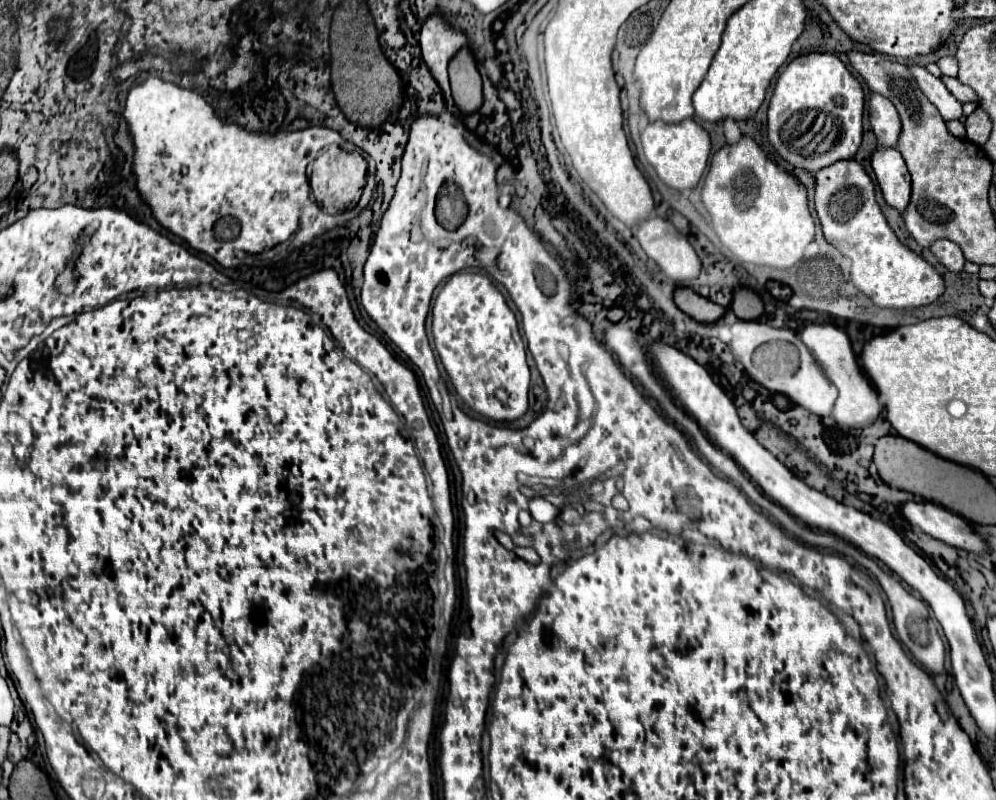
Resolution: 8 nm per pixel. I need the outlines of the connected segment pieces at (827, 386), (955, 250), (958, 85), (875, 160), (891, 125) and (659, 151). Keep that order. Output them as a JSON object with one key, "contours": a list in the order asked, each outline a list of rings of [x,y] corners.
{"contours":[[[[737,321],[731,325],[731,335],[729,349],[755,383],[773,393],[787,395],[793,405],[801,405],[819,417],[831,415],[837,397],[835,385],[823,377],[823,371],[815,365],[815,359],[791,329],[775,329],[757,321]]],[[[939,239],[935,241],[931,247],[929,247],[935,257],[953,273],[959,273],[963,271],[963,265],[965,265],[965,257],[963,257],[963,251],[957,243],[953,241],[947,241],[947,239]]],[[[942,76],[941,81],[948,91],[960,102],[975,102],[980,104],[980,100],[971,87],[962,84],[957,78]]],[[[877,147],[871,155],[871,167],[885,201],[897,211],[905,211],[911,197],[911,177],[897,149]]],[[[879,93],[869,95],[869,123],[881,147],[895,147],[901,131],[899,115],[889,99]]],[[[683,119],[679,123],[653,121],[643,129],[641,141],[649,165],[657,171],[659,179],[665,185],[681,191],[681,189],[693,189],[699,183],[711,153],[711,139],[707,131],[699,127],[693,119]]]]}

